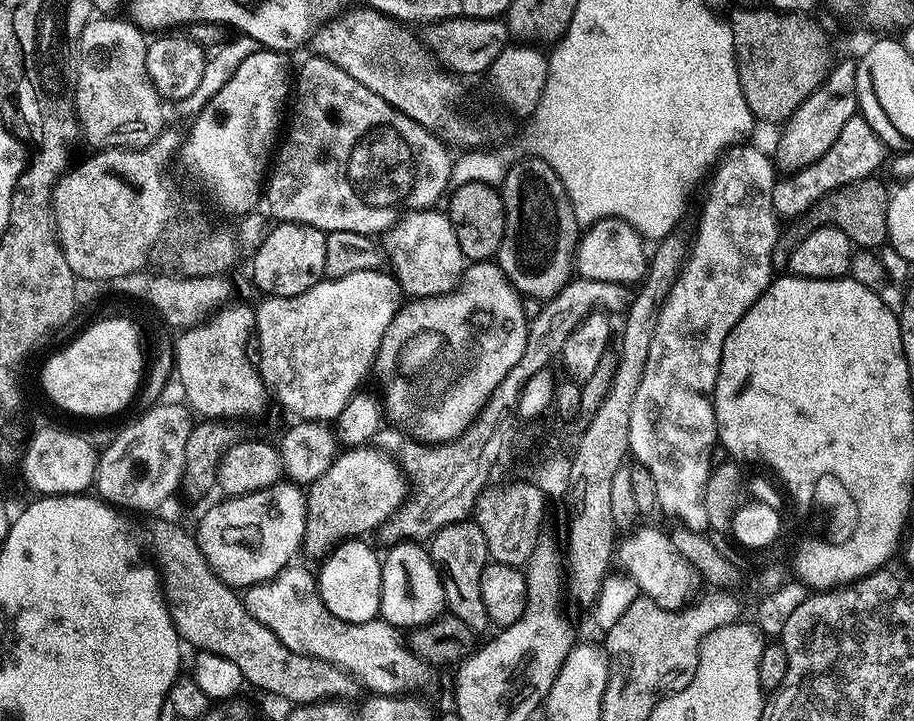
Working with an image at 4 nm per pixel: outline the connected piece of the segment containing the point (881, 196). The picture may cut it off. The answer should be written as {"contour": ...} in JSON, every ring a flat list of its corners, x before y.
{"contour":[[867,176,864,180,855,180,854,182,850,182,846,186,842,186,838,190,834,190,830,194,826,194,824,197,821,198,818,202,814,202,814,206,810,206,810,210,806,210,801,216,793,216,791,219,787,221,788,224,779,229,776,234,776,241,774,242,774,250,772,251,772,271,773,273,780,274,785,271,788,267,788,263,790,262,790,254,794,254,794,250,798,247,798,242,802,242,806,238,806,234,814,234,814,230,818,230,819,228,837,228,838,230,842,230,842,234,846,234,852,240,853,245,859,246,861,249,864,250,876,250,879,249,879,244,882,245,888,239,888,227,886,226,886,210,888,209,888,198,890,195,890,188,887,188,886,185,880,181,880,178,876,176]]}

